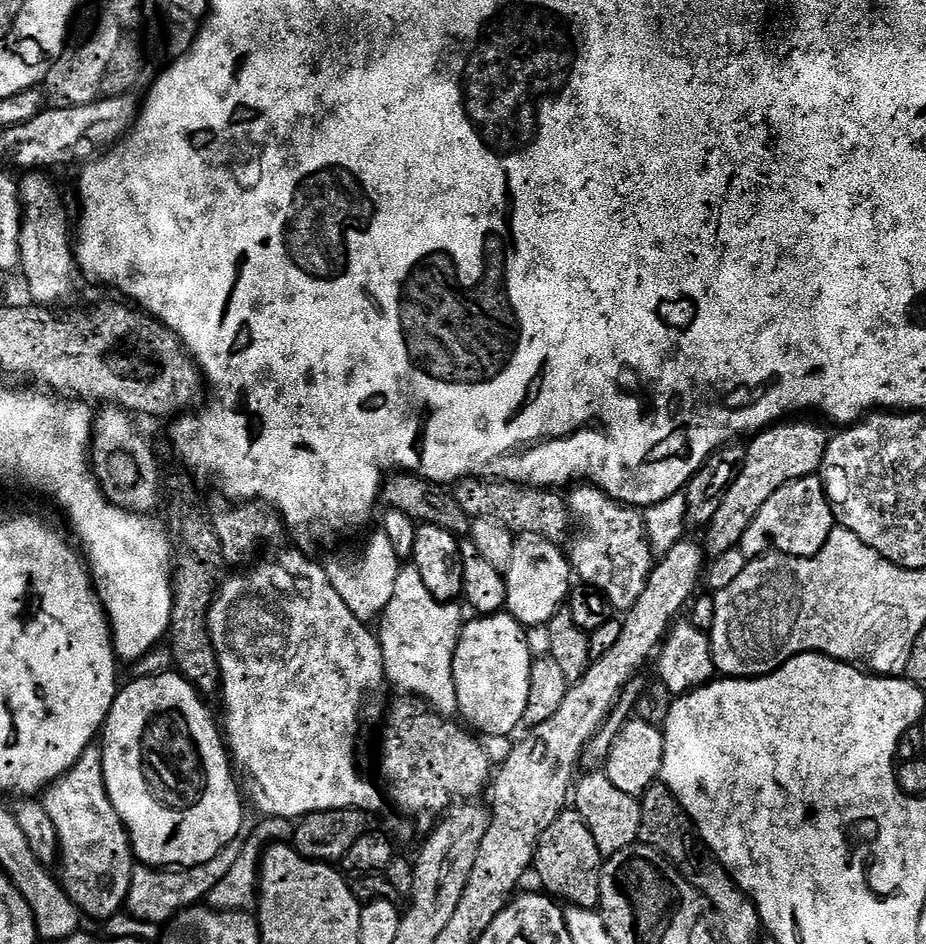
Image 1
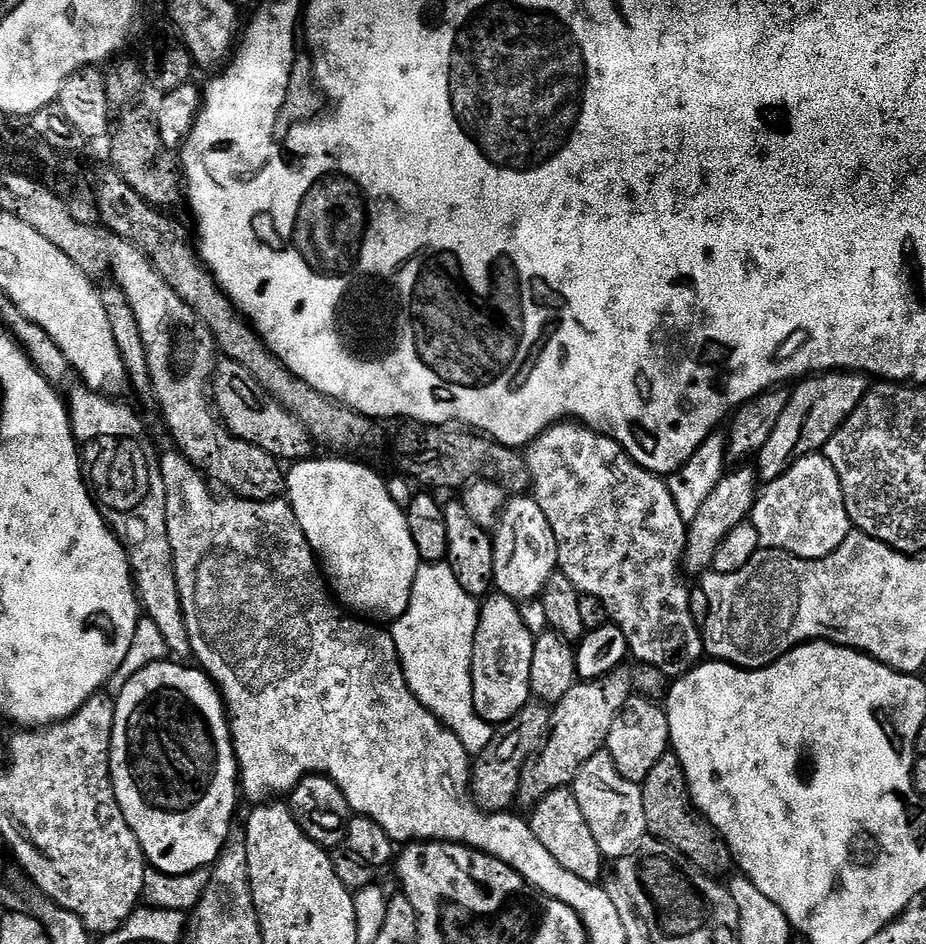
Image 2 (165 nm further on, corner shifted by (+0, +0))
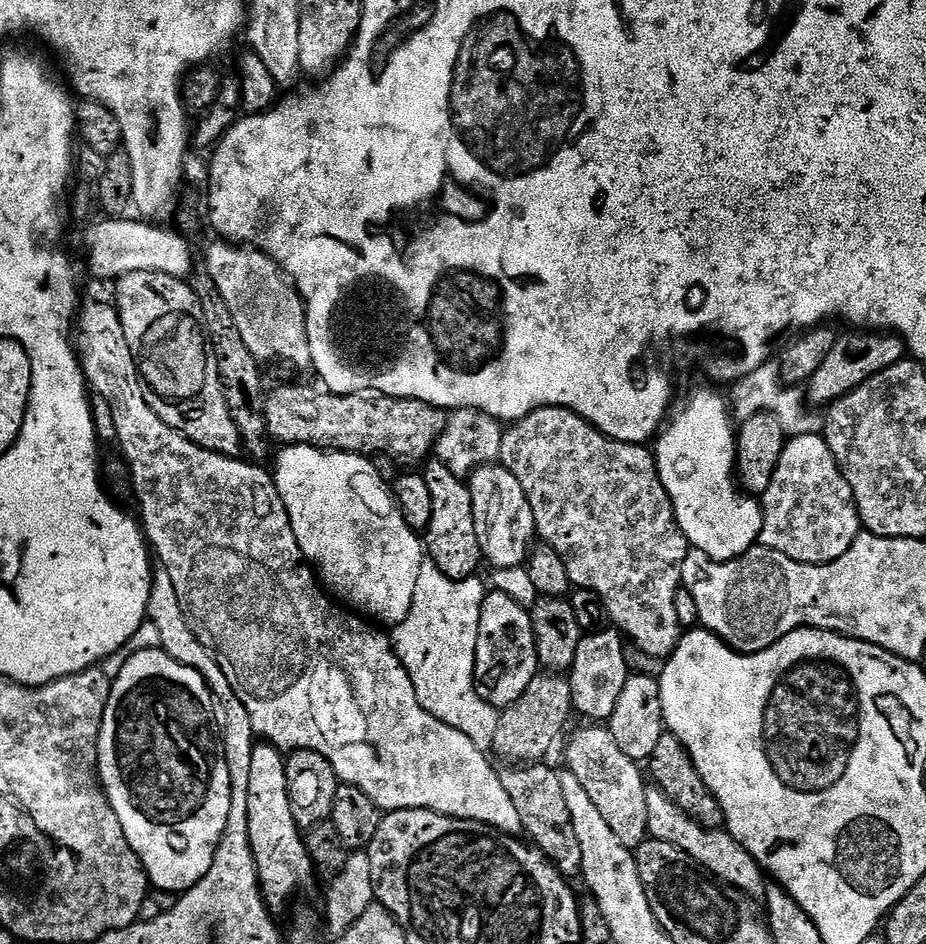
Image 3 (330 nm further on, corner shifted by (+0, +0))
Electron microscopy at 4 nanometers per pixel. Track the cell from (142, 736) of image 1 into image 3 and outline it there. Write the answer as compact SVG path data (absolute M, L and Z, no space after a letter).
M161 647L147 648L131 656L112 681L110 702L106 702L106 714L98 742L98 762L104 793L108 795L110 806L114 806L114 814L118 814L118 822L122 822L126 842L135 850L140 865L148 873L149 885L153 889L173 894L183 894L193 888L206 874L206 870L210 870L210 862L214 862L216 847L222 838L222 830L226 830L226 818L230 814L230 766L226 766L226 750L222 728L218 723L218 708L202 674L198 674L198 670L190 666L182 666L182 662L174 662L174 658L170 658L170 654L166 654Z

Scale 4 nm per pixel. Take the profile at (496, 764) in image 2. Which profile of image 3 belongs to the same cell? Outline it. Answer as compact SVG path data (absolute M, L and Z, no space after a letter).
M537 674L526 686L526 694L518 698L518 702L511 704L509 708L503 709L497 715L498 730L494 734L492 752L500 755L508 762L540 762L545 759L544 755L556 744L556 739L564 732L564 727L568 724L568 719L574 716L572 707L572 687L568 681L568 676L564 674Z

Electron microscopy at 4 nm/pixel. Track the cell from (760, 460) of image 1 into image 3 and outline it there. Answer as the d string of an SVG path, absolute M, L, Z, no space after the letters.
M852 330L849 336L841 335L836 341L834 350L830 350L830 354L826 354L826 362L822 362L818 374L814 374L806 385L806 399L809 405L820 406L816 404L824 404L823 406L831 406L836 400L841 400L846 394L850 394L858 386L862 386L862 382L866 382L874 374L878 374L882 370L886 370L890 366L894 366L899 360L905 359L906 349L903 340L896 334L881 334L876 330Z

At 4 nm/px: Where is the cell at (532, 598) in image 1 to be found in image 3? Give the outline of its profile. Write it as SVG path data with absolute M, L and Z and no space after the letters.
M493 462L476 469L470 477L472 489L472 505L474 506L474 534L478 534L478 546L483 559L492 563L493 569L519 568L527 561L534 545L537 543L534 510L530 510L530 502L526 498L526 490L522 490L522 482L510 474L499 463Z

